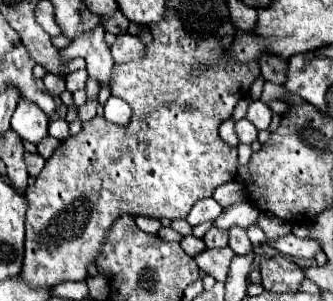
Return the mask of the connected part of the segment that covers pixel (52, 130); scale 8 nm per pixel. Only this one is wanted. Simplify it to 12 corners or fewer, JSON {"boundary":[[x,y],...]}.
{"boundary":[[66,119],[50,121],[48,135],[68,139]]}

